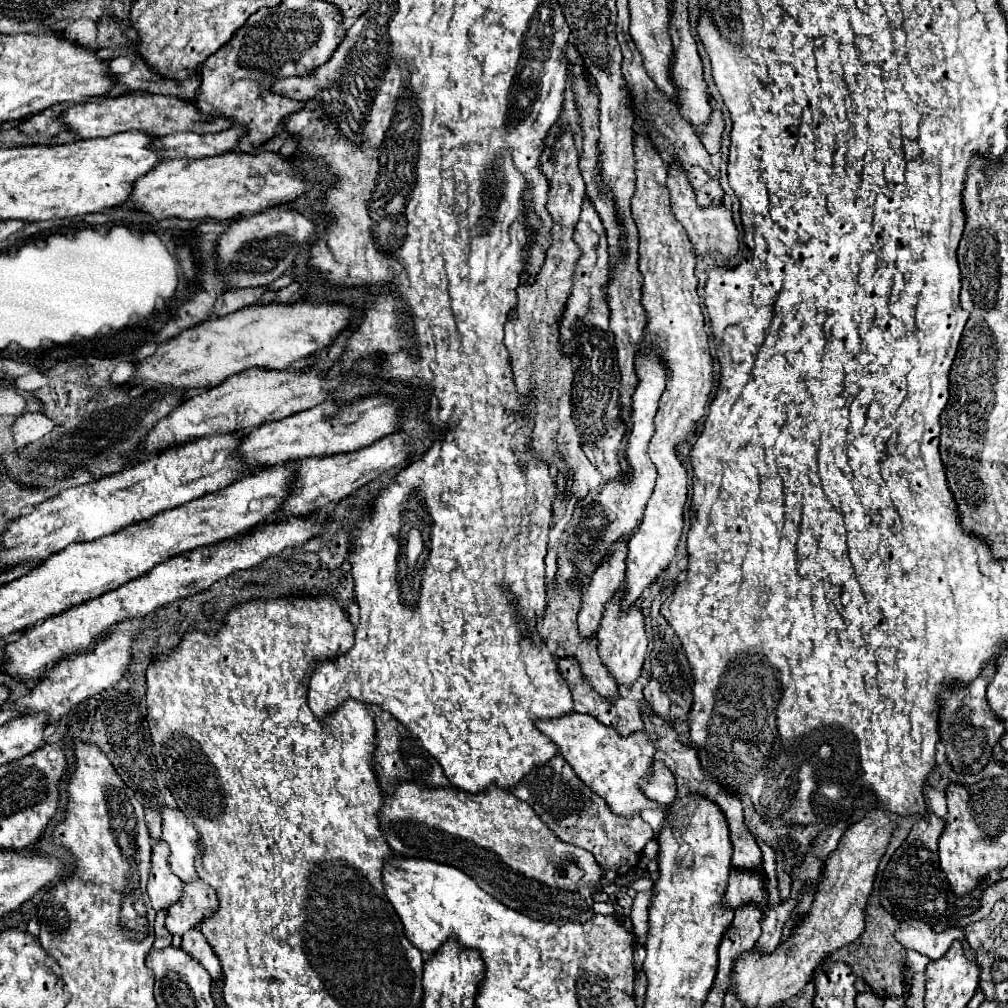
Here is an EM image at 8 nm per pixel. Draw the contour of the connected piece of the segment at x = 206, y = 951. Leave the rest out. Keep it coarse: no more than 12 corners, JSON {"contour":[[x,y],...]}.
{"contour":[[199,930],[185,932],[187,954],[199,960],[213,980],[221,976],[221,964],[211,944]]}

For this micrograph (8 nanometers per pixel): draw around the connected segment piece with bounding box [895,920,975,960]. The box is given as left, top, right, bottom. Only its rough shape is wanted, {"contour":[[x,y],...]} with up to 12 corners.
{"contour":[[903,920],[895,932],[897,942],[931,960],[941,958],[953,940],[965,944],[961,928],[933,932],[921,920]]}

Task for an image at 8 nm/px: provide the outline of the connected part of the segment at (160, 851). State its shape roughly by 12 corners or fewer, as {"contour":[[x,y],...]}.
{"contour":[[153,842],[147,894],[151,906],[167,910],[183,892],[169,868],[169,848]]}

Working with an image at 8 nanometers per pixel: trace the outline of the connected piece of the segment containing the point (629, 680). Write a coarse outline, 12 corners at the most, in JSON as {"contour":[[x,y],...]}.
{"contour":[[621,590],[597,630],[599,656],[631,686],[645,662],[641,608],[621,608]]}

